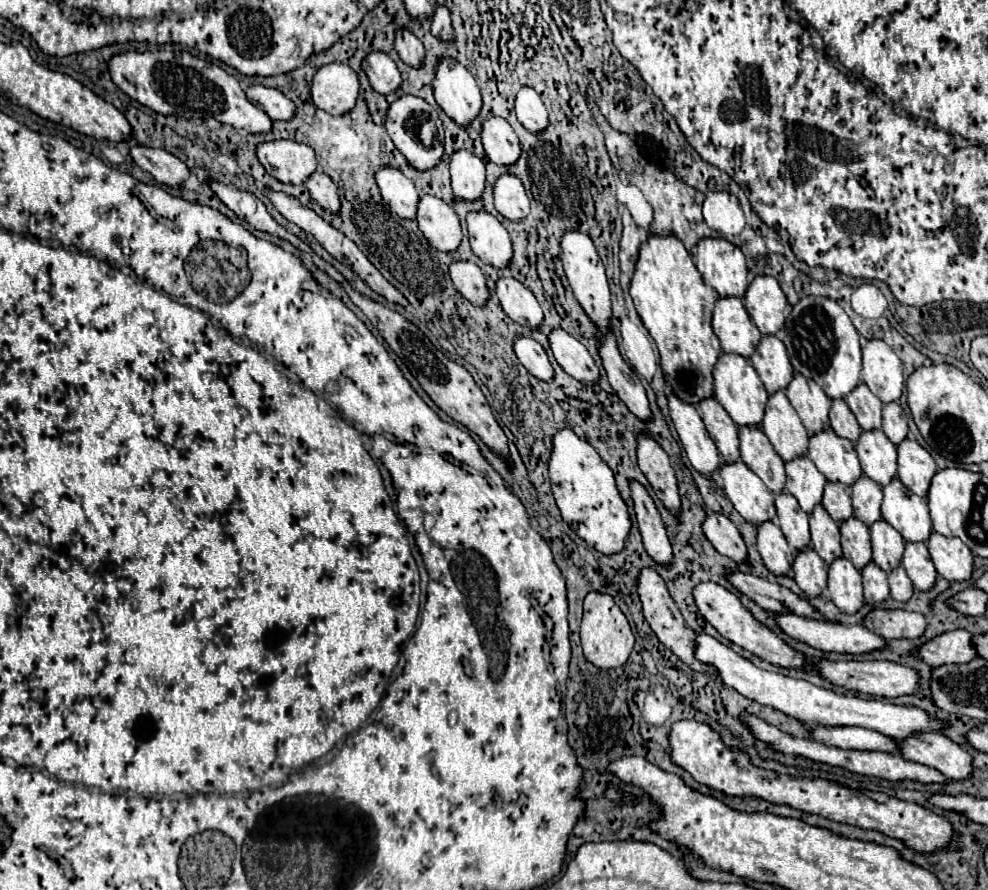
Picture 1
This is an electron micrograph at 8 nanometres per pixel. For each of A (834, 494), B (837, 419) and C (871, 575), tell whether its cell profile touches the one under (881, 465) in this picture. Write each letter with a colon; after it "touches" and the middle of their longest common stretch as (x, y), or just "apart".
A: apart
B: touches (858, 438)
C: apart

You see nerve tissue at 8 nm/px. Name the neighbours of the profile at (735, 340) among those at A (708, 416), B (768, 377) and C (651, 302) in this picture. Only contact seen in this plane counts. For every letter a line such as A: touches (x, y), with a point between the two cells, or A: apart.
A: apart
B: touches (756, 348)
C: touches (712, 326)

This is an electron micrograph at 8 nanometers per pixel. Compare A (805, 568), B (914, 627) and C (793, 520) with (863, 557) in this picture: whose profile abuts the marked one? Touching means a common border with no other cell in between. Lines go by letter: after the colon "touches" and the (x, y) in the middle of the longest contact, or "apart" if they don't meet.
A: apart
B: apart
C: apart

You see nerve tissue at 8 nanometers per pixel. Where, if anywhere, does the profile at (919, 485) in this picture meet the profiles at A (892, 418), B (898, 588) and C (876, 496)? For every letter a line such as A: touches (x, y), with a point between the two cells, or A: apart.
A: touches (902, 441)
B: apart
C: apart

